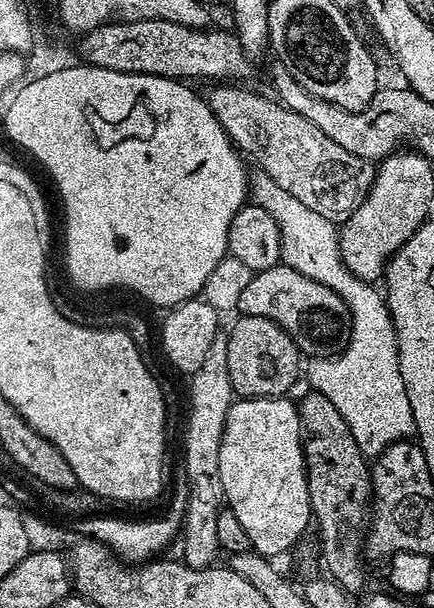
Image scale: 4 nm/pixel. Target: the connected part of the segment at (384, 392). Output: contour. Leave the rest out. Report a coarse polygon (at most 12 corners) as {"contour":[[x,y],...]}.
{"contour":[[258,173],[281,262],[333,289],[352,325],[307,382],[367,456],[415,430],[393,317],[343,264],[339,230]]}

